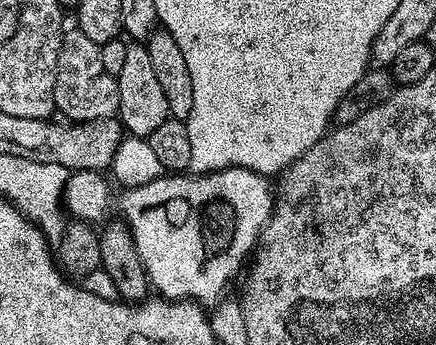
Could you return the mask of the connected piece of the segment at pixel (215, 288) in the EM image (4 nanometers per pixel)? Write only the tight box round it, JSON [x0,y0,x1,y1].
[121,168,275,306]

